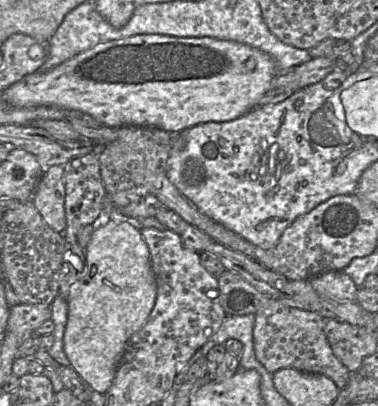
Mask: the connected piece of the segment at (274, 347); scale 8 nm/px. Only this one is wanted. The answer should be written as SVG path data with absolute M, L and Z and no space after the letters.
M264 297L255 313L253 328L254 350L257 360L271 374L283 368L322 374L343 389L351 372L334 355L324 332L325 319L316 312L300 310L282 304L278 299Z

